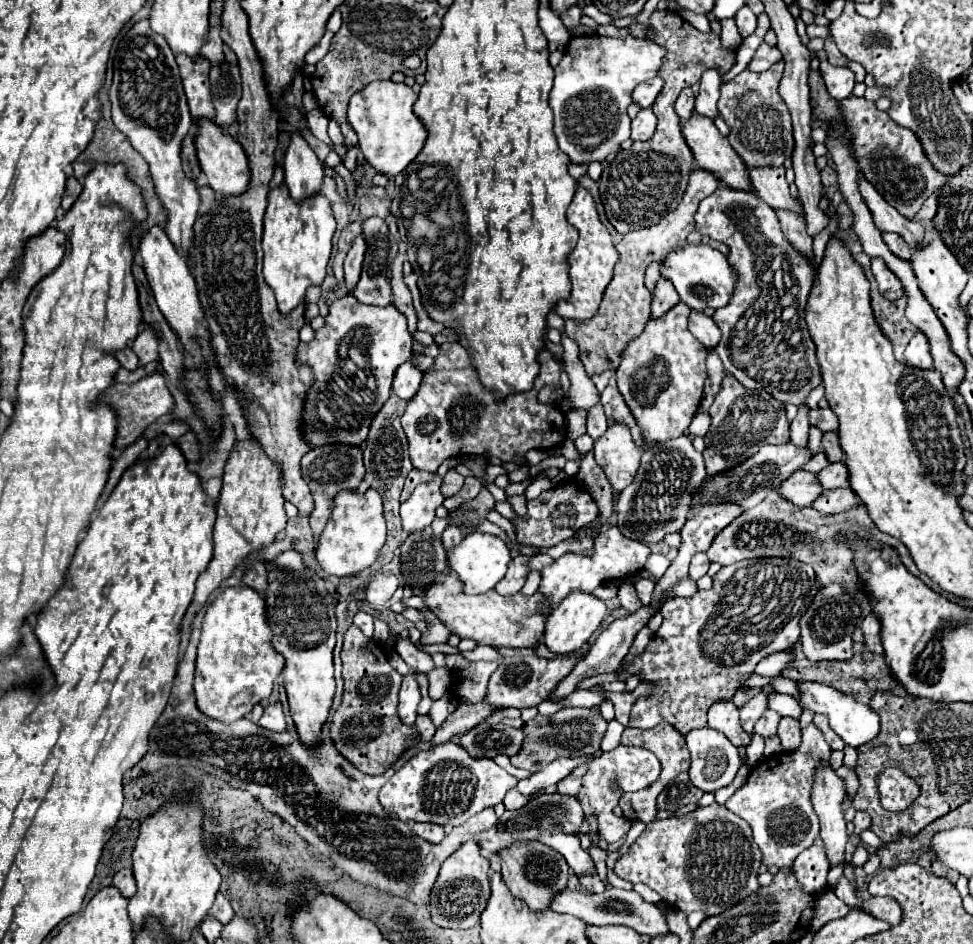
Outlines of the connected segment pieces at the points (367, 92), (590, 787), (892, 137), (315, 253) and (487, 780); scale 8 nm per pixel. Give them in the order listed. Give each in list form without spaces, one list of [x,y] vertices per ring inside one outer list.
[[[391,79],[369,83],[363,91],[353,95],[349,103],[347,119],[357,131],[365,161],[375,167],[375,171],[385,173],[389,179],[401,173],[419,155],[429,135],[425,123],[413,113],[413,103],[415,91],[409,85],[395,83]]]
[[[619,745],[617,749],[609,751],[609,753],[603,753],[601,757],[597,757],[595,761],[591,761],[587,773],[579,779],[573,779],[573,777],[565,777],[563,781],[559,781],[559,793],[569,793],[569,795],[577,795],[581,799],[581,805],[583,805],[583,811],[585,815],[589,813],[597,813],[597,821],[599,821],[599,835],[607,841],[607,843],[615,843],[619,841],[621,837],[627,835],[631,823],[623,817],[617,817],[613,813],[611,807],[617,805],[617,793],[611,791],[611,781],[617,779],[619,783],[619,789],[621,791],[637,791],[637,789],[645,789],[649,787],[653,781],[657,781],[661,773],[661,765],[659,765],[659,759],[651,753],[651,751],[645,751],[641,747],[625,747],[625,745]]]
[[[851,95],[839,103],[859,171],[889,205],[893,205],[901,215],[913,219],[921,203],[933,195],[947,177],[927,159],[919,137],[911,129],[897,125],[887,111],[879,111],[875,101]]]
[[[285,185],[269,193],[265,229],[263,229],[263,275],[267,285],[275,291],[275,299],[281,315],[289,315],[299,303],[305,301],[305,293],[311,285],[321,285],[327,273],[331,257],[331,239],[335,235],[335,219],[331,205],[323,195],[295,203],[289,199]]]
[[[449,741],[415,753],[379,793],[385,811],[401,821],[427,821],[439,825],[461,825],[485,807],[501,803],[519,779],[509,775],[493,759],[473,759],[461,745]]]

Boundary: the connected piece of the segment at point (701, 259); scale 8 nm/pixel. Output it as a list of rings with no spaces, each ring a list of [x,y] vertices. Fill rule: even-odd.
[[[705,243],[685,245],[671,251],[671,255],[663,259],[661,275],[673,281],[681,301],[695,311],[703,311],[705,307],[713,307],[713,309],[725,307],[737,287],[737,269],[729,263],[729,259],[721,251]]]

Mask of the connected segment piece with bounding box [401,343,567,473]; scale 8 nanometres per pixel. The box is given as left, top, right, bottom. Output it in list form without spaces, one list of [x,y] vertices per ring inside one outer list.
[[[443,343],[433,369],[425,373],[419,391],[401,417],[413,467],[435,473],[445,459],[465,455],[525,463],[529,449],[559,447],[567,437],[565,413],[555,403],[539,403],[537,393],[547,385],[559,387],[561,367],[547,349],[539,351],[539,367],[531,391],[499,399],[495,391],[481,385],[469,351],[459,343]]]

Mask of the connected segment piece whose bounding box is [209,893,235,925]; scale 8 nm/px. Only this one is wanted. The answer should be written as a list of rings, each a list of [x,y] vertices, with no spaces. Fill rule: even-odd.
[[[219,893],[217,899],[215,899],[215,903],[213,903],[213,909],[211,909],[209,915],[215,917],[215,919],[219,919],[223,925],[227,925],[227,923],[233,919],[235,913],[233,913],[233,909],[231,909],[227,897],[225,897],[223,893]]]

